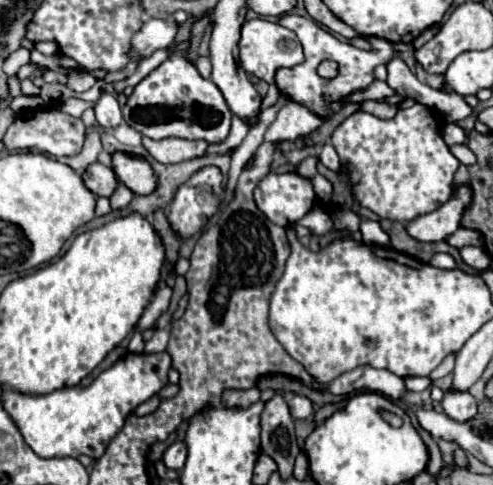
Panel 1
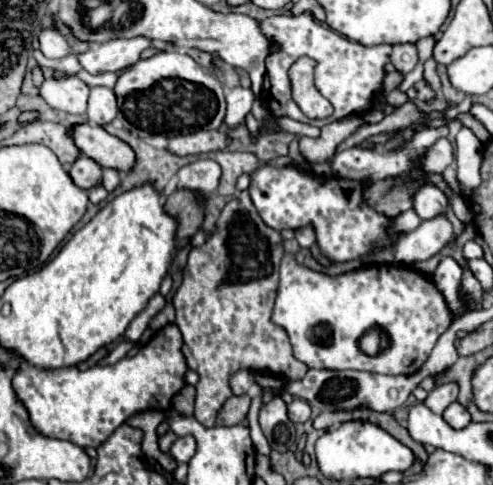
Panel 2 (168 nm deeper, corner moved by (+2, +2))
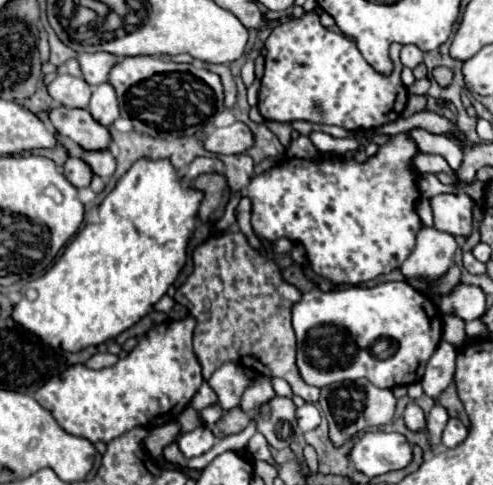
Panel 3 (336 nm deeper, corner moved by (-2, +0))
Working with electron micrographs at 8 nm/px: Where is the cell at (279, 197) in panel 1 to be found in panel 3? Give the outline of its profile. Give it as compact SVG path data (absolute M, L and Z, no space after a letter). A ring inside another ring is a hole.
M397 134L389 144L381 146L377 156L359 164L353 160L331 158L331 160L301 160L291 158L263 174L251 178L245 194L251 198L251 226L253 230L267 238L289 238L301 242L307 250L307 258L313 270L333 284L359 284L373 280L381 274L399 268L403 260L415 248L417 228L421 222L415 214L415 202L419 198L415 172L409 168L411 156L417 146L407 140L405 134Z

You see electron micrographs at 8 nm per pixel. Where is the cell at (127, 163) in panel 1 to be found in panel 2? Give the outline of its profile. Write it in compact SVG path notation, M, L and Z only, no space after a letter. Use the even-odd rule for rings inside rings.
M75 124L71 126L73 130L73 142L81 150L81 154L93 158L97 164L103 168L115 168L115 170L127 170L131 166L131 148L111 136L105 128L101 126L91 126L91 124Z

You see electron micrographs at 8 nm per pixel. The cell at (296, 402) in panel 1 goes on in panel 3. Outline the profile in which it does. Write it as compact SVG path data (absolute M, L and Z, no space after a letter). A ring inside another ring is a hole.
M307 402L307 404L303 404L301 408L297 408L297 422L299 422L299 428L301 428L303 432L317 428L319 422L321 422L321 416L319 416L317 406Z

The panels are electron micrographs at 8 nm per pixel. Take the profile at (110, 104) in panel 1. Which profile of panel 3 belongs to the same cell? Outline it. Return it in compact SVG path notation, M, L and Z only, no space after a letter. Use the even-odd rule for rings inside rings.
M99 84L93 88L93 96L87 110L103 126L111 126L119 118L119 104L111 84Z

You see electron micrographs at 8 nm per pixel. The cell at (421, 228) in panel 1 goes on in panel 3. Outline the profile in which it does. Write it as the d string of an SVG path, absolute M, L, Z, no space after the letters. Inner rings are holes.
M421 228L417 234L417 244L407 260L401 264L401 272L407 282L425 292L425 280L435 280L447 272L453 264L453 254L457 250L457 242L449 232L439 232L437 228Z

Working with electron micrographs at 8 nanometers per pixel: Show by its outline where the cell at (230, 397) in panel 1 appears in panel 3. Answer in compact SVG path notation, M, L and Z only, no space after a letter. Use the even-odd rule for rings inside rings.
M237 406L237 408L231 408L229 412L223 414L223 418L215 424L215 430L223 436L229 436L229 434L243 430L249 424L249 420L251 420L249 414Z

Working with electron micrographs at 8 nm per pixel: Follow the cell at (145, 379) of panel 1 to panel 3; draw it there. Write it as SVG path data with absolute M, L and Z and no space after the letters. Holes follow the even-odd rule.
M191 316L153 326L133 352L115 366L91 370L85 364L73 364L65 372L51 376L33 398L53 414L67 434L87 438L93 444L107 444L135 426L153 428L175 422L189 406L199 384L203 384L201 366L191 348L193 328L195 320Z

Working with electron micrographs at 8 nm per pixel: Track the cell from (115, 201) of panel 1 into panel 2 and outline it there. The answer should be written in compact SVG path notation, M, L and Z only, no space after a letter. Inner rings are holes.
M103 168L103 178L101 178L101 184L105 186L105 190L113 190L117 184L119 184L119 172L113 170L113 168Z

